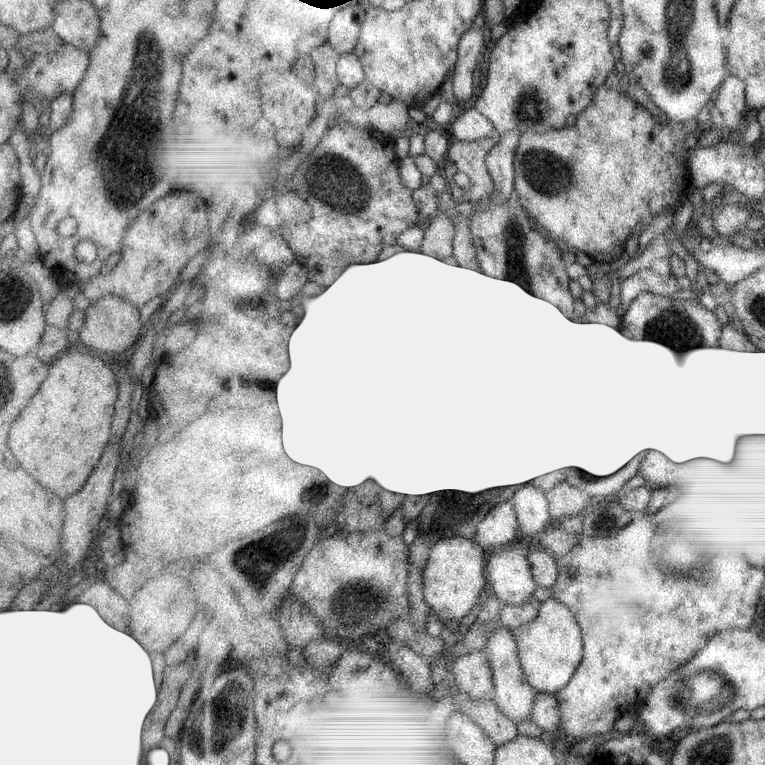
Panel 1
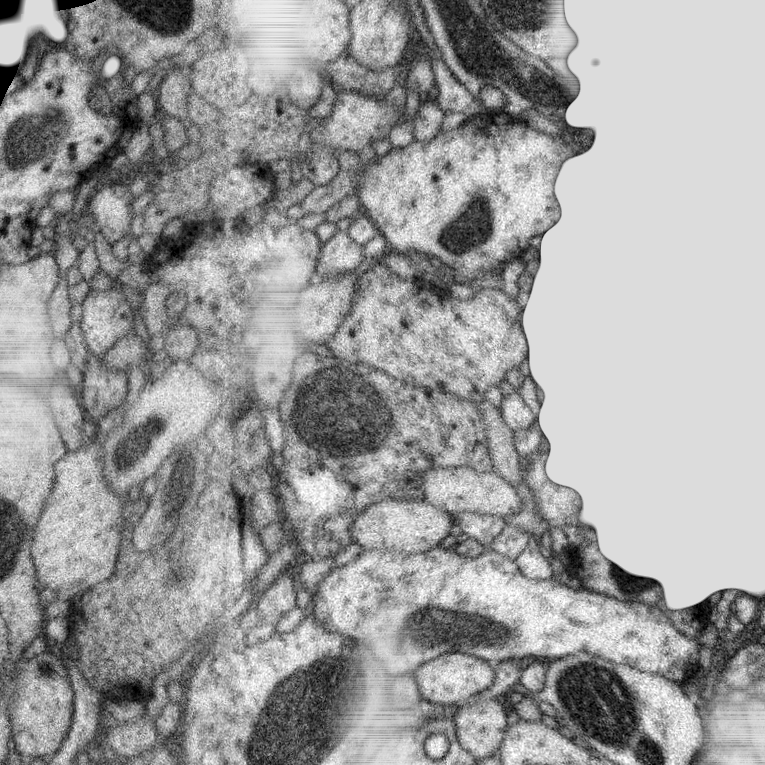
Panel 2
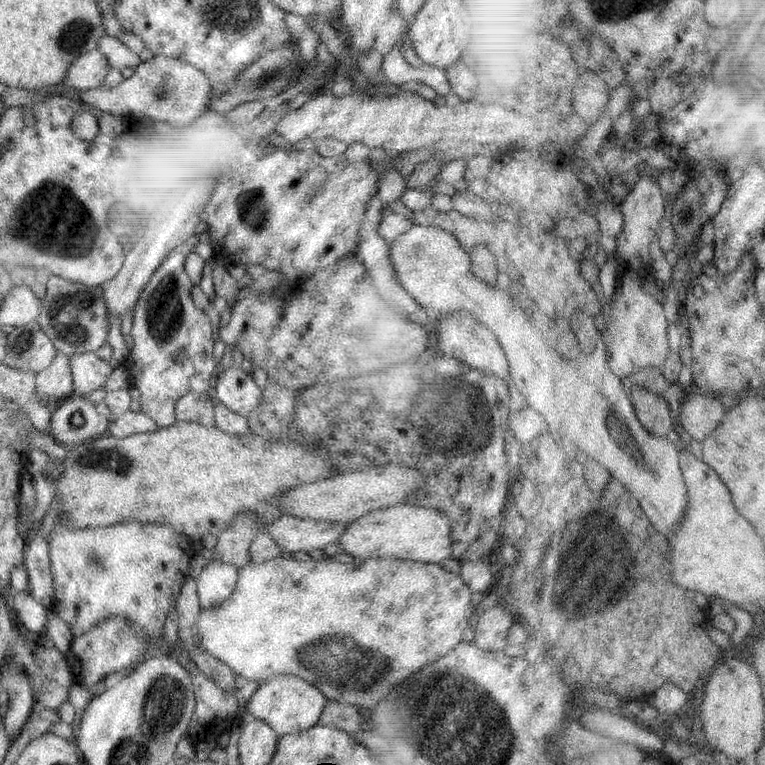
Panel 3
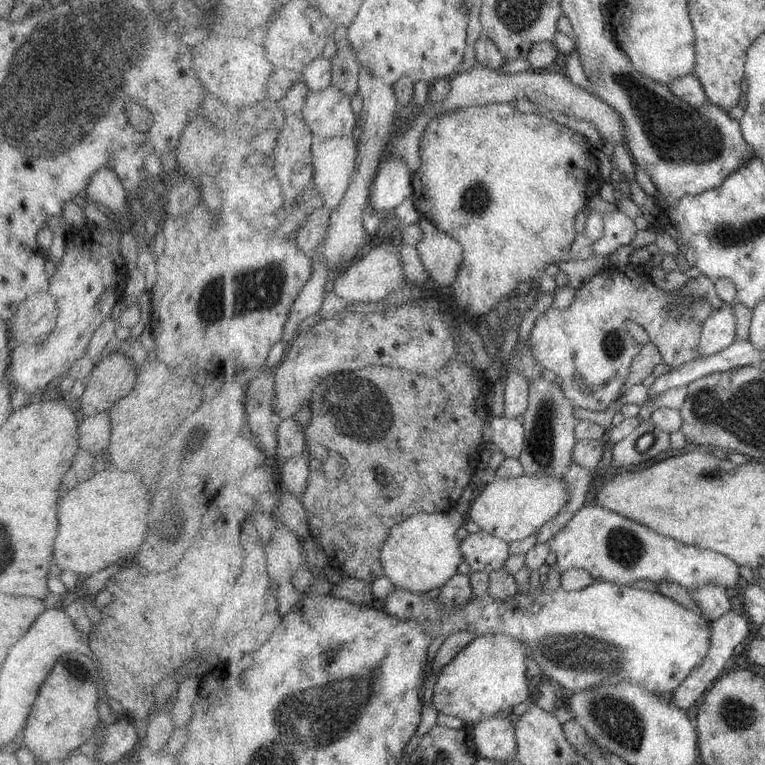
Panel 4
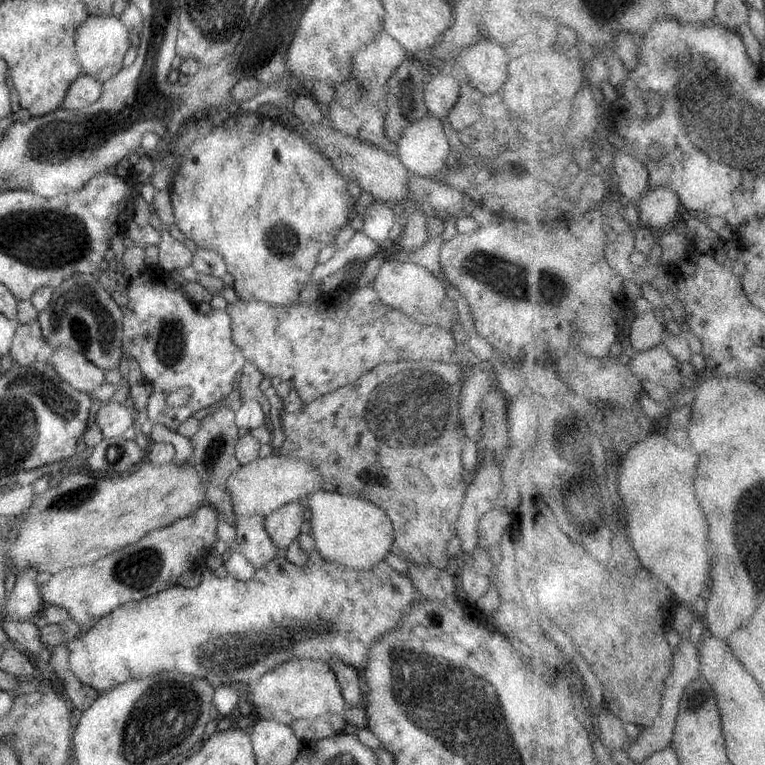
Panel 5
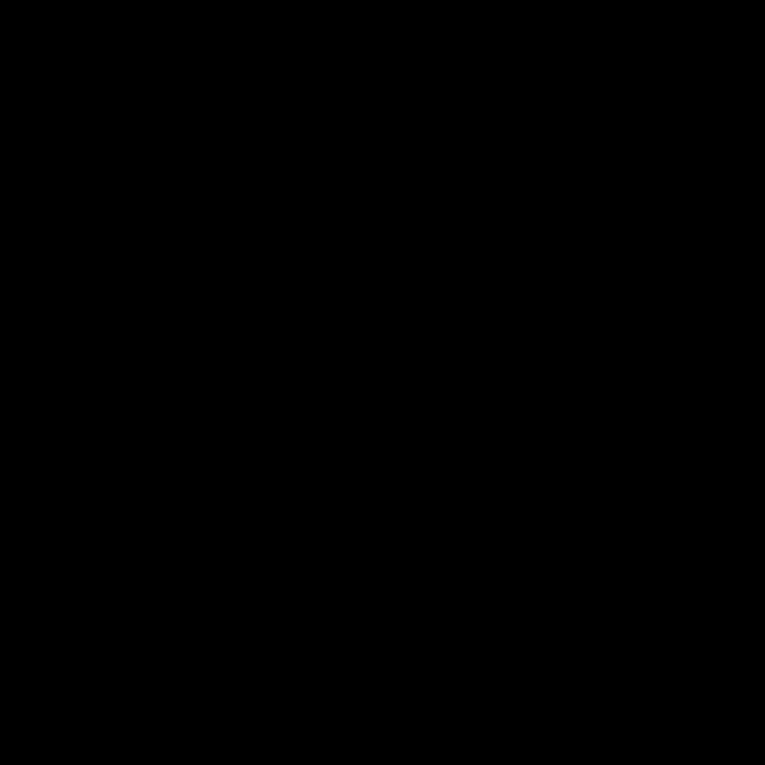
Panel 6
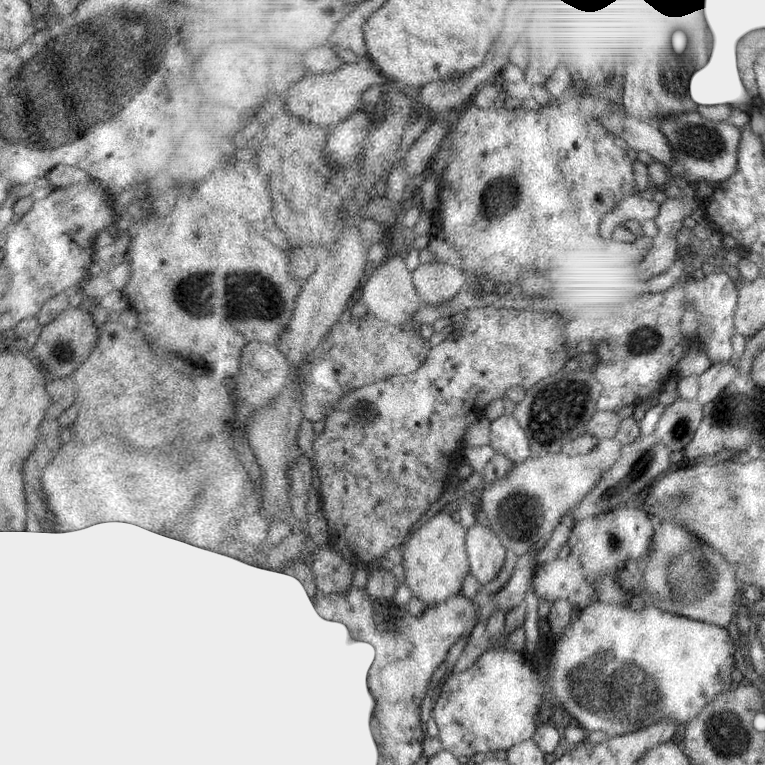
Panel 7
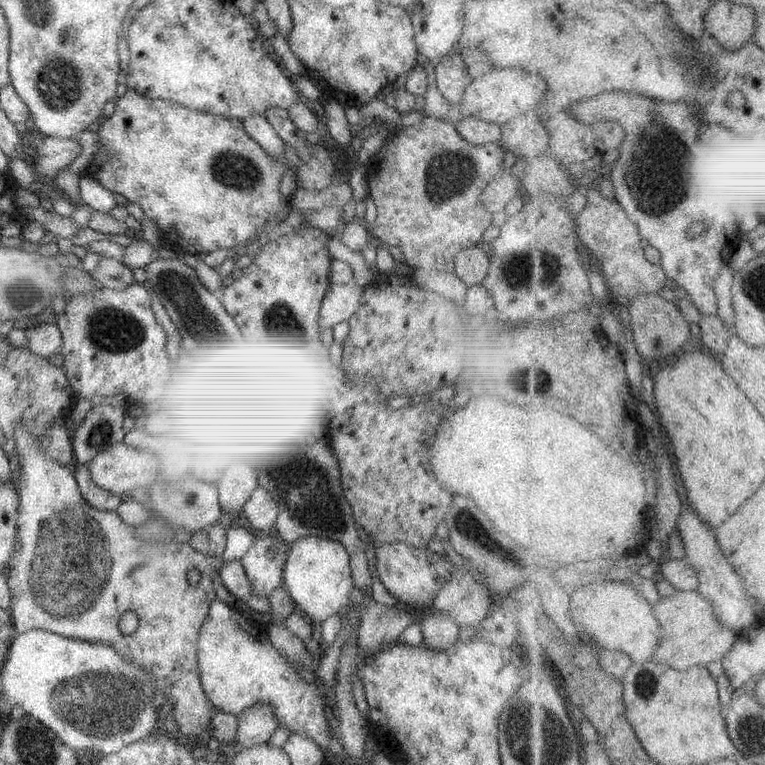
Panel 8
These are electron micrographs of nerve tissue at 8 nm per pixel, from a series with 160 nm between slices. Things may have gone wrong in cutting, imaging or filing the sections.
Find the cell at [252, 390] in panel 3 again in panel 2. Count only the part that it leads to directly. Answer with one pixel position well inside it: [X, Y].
[517, 413]

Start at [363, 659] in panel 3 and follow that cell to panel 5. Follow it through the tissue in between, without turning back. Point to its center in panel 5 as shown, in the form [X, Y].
[224, 631]

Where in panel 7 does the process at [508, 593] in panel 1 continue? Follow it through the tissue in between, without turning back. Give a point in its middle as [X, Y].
[487, 556]

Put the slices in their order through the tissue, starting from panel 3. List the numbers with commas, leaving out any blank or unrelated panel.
3, 2, 5, 4, 7, 8, 1

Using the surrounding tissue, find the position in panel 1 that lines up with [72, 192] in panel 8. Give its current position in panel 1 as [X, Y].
[678, 205]

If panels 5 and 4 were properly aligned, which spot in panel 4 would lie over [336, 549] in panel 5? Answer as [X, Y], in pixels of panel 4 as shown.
[428, 567]

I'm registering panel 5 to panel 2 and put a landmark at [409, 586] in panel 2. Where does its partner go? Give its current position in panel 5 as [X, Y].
[352, 586]

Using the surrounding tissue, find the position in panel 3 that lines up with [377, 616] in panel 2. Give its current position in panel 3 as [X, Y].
[377, 632]

